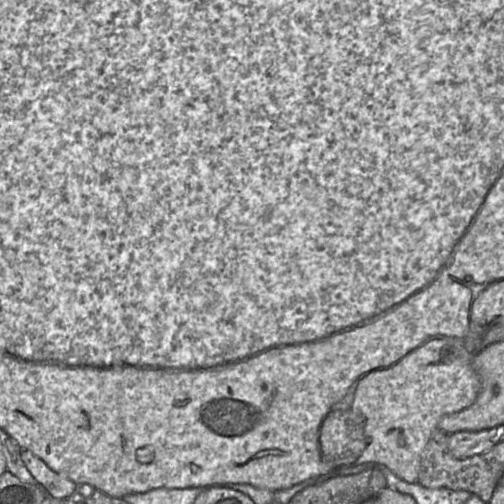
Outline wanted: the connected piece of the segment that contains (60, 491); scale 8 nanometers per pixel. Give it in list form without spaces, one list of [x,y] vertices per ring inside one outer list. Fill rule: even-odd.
[[[23,449],[21,451],[21,458],[31,475],[47,491],[50,497],[67,499],[77,491],[79,487],[77,484],[50,469],[45,462],[31,451]]]

